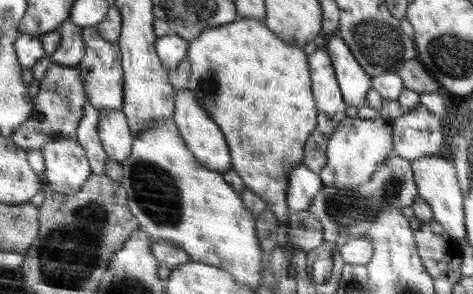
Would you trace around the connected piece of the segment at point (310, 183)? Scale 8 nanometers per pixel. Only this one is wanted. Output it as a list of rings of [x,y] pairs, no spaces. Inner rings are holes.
[[[304,163],[294,168],[289,174],[289,211],[306,211],[322,187],[320,175]]]

